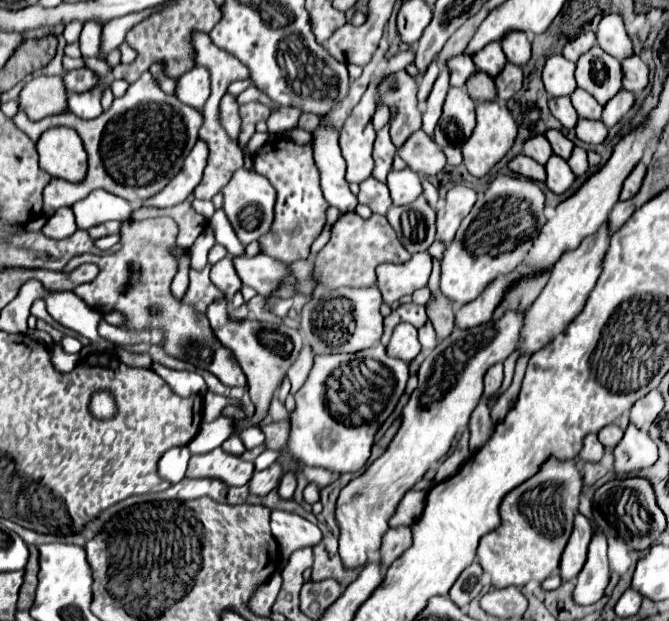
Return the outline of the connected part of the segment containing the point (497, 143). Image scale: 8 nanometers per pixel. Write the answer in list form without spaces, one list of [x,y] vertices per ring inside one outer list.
[[[482,101],[476,105],[476,127],[470,135],[468,141],[462,145],[462,155],[464,155],[464,165],[474,177],[484,177],[512,147],[516,139],[516,123],[510,113],[510,109],[504,103],[498,101]]]

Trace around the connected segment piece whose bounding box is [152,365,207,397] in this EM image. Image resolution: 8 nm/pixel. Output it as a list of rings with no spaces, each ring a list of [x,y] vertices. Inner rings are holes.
[[[152,365],[152,369],[168,381],[172,390],[181,397],[188,397],[193,394],[203,394],[207,391],[206,383],[201,375],[192,371],[174,371],[168,367]]]

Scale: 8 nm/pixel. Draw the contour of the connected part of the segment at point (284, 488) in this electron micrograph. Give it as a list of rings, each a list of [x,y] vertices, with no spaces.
[[[286,473],[278,485],[278,495],[280,499],[292,499],[294,495],[294,489],[296,489],[296,475],[294,473]]]

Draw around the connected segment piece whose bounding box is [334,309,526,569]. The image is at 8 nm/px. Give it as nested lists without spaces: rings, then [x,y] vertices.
[[[506,311],[498,321],[486,321],[472,329],[454,329],[450,337],[440,341],[432,353],[424,359],[418,371],[418,387],[410,395],[402,411],[402,427],[388,445],[388,449],[356,479],[352,479],[338,495],[336,521],[340,527],[340,557],[346,569],[366,565],[380,551],[384,533],[388,531],[388,519],[396,511],[396,505],[422,475],[448,453],[452,439],[458,431],[464,431],[470,413],[482,397],[484,373],[510,357],[522,341],[522,325],[526,311]]]

